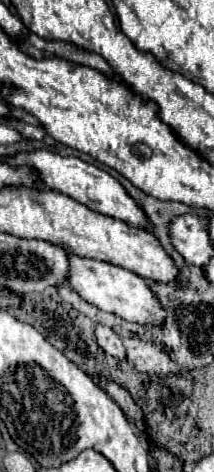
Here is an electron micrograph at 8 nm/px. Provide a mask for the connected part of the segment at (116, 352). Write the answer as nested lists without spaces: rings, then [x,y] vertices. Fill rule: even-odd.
[[[97,324],[95,336],[97,336],[99,346],[105,350],[105,354],[109,354],[109,356],[113,356],[117,360],[125,360],[125,348],[123,348],[119,336],[111,328]]]

